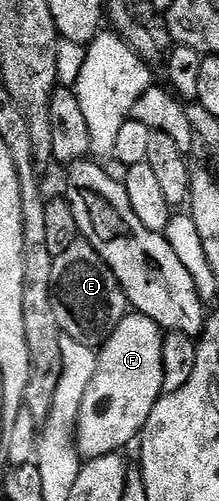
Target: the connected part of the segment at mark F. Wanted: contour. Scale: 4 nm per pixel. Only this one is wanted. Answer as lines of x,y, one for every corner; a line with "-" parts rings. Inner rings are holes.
129,314
114,330
112,337
99,349
96,361
96,373
90,382
90,390
84,399
80,411
80,426
76,430
76,443
81,457
93,460
99,456
119,453
128,443
135,441
143,433
148,419
164,390
164,338
160,325
154,323
150,316

